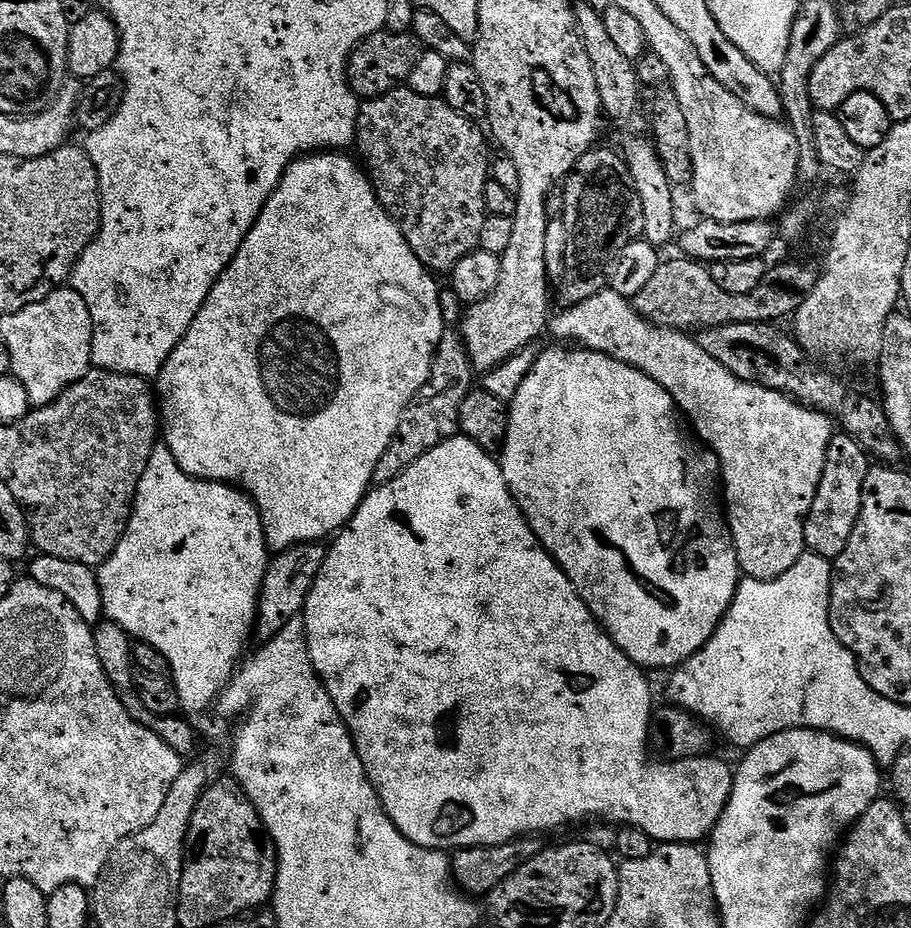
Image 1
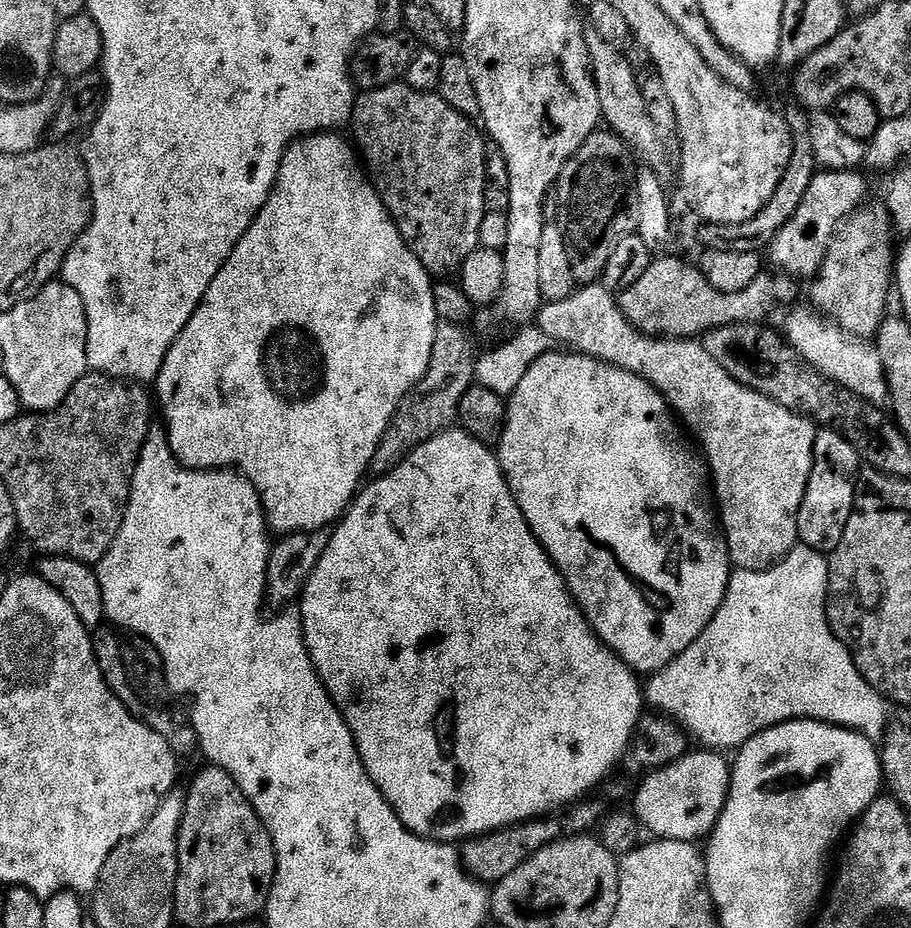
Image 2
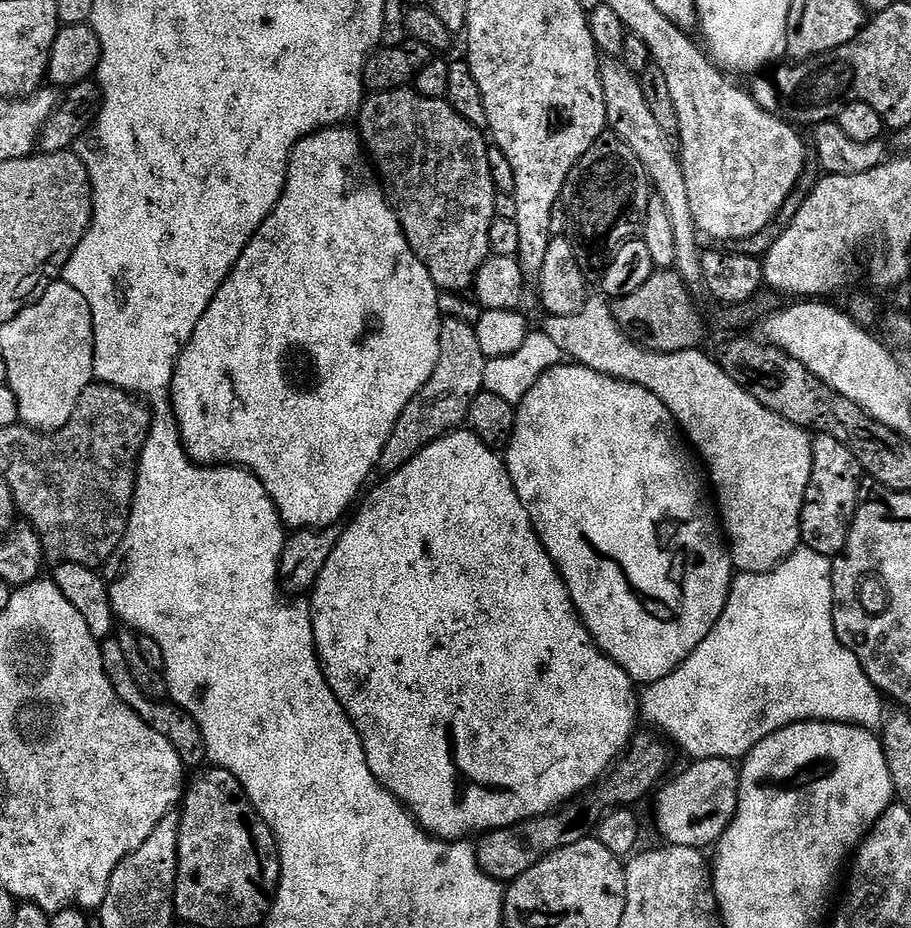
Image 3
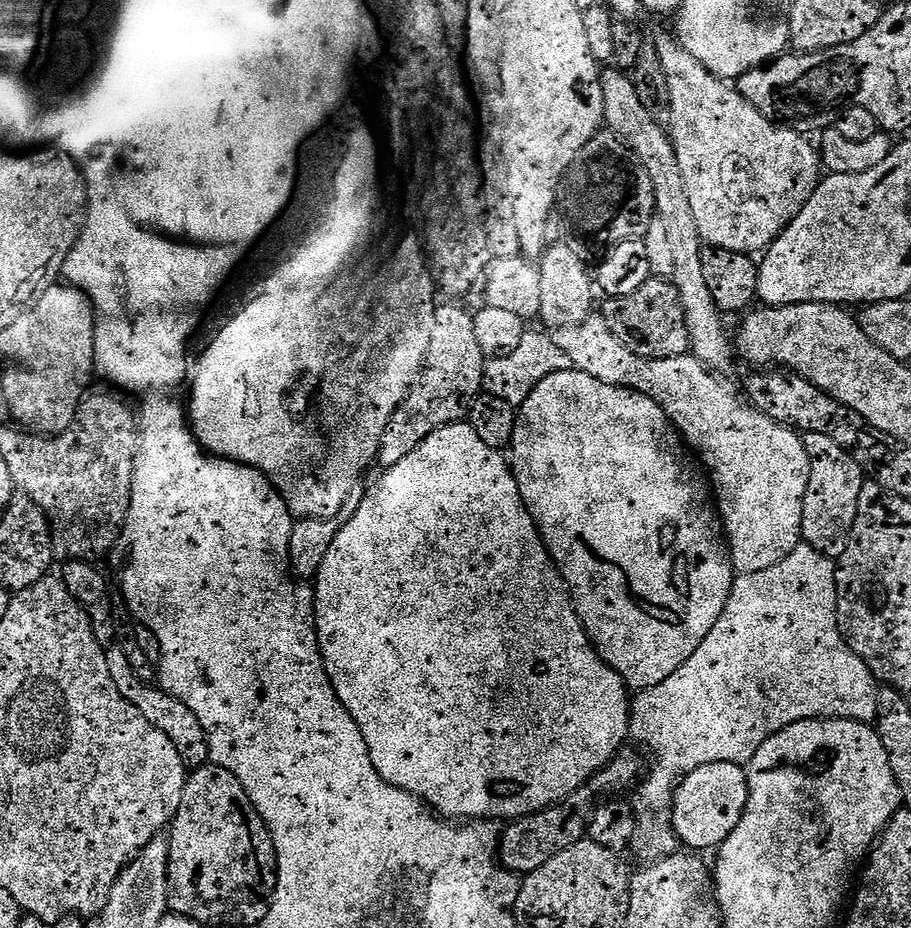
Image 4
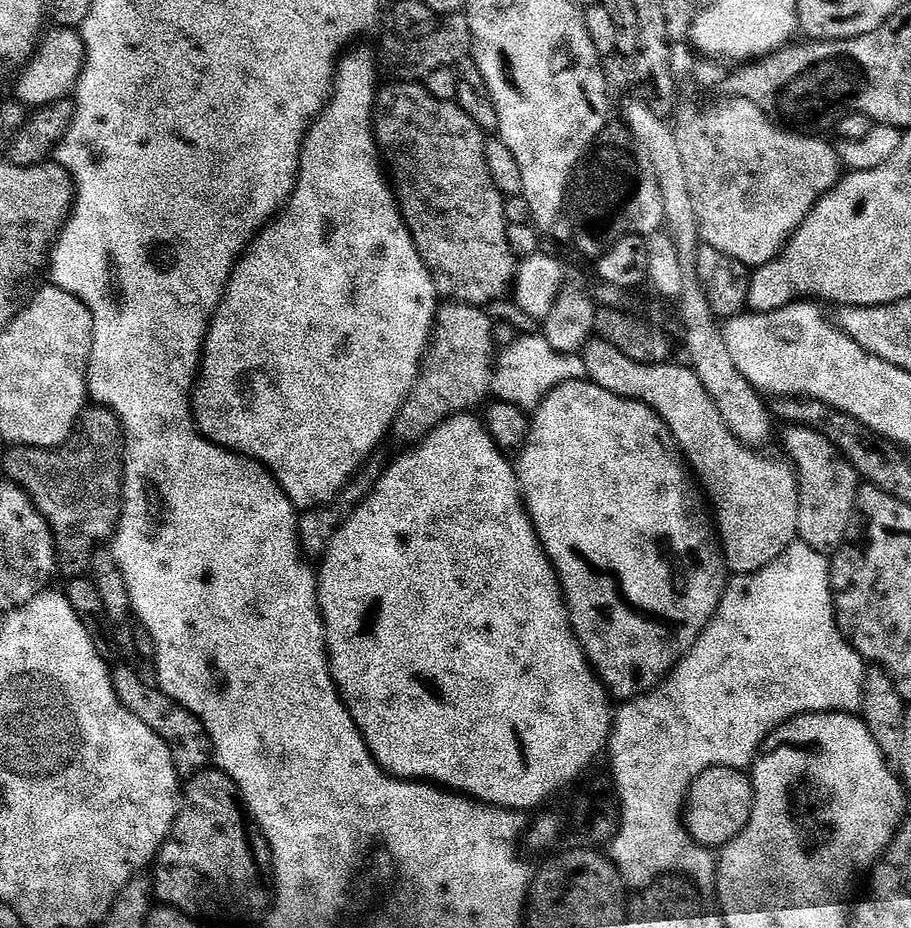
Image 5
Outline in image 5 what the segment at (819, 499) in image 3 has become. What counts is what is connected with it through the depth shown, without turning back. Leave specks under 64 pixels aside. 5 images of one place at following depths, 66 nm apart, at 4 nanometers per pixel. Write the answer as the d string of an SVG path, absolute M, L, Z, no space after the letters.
M788 426L783 430L786 456L800 482L799 539L831 558L849 539L852 517L856 514L856 495L862 481L853 464L817 429Z

